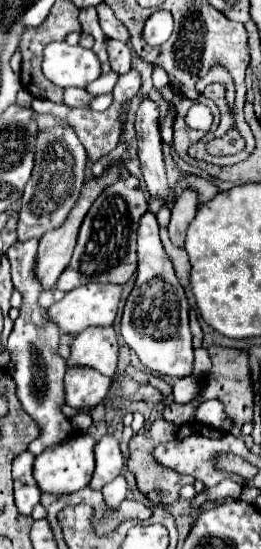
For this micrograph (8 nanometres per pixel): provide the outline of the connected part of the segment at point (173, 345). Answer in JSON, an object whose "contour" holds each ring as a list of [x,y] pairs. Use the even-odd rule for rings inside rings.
{"contour":[[[145,213],[137,229],[137,281],[125,303],[121,319],[121,335],[125,343],[135,351],[139,361],[155,373],[185,377],[193,369],[193,347],[189,331],[189,305],[183,287],[179,285],[173,265],[161,245],[159,225],[153,213]]]}

